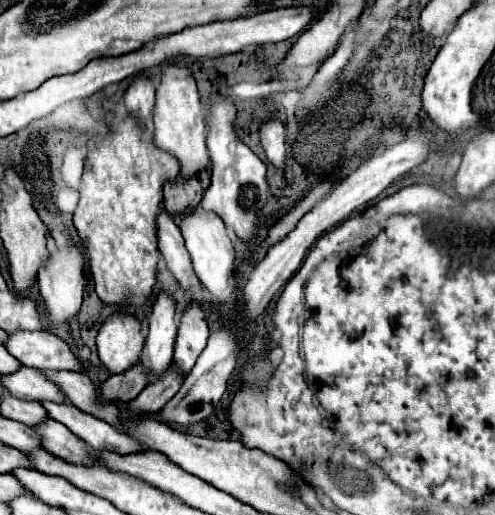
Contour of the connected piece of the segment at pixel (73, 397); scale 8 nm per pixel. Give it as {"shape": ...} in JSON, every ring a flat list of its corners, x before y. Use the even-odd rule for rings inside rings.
{"shape":[[43,371,51,383,55,383,65,399,85,413,91,413,111,425,119,425,119,407,101,407,97,403,97,389,85,373,77,371]]}

